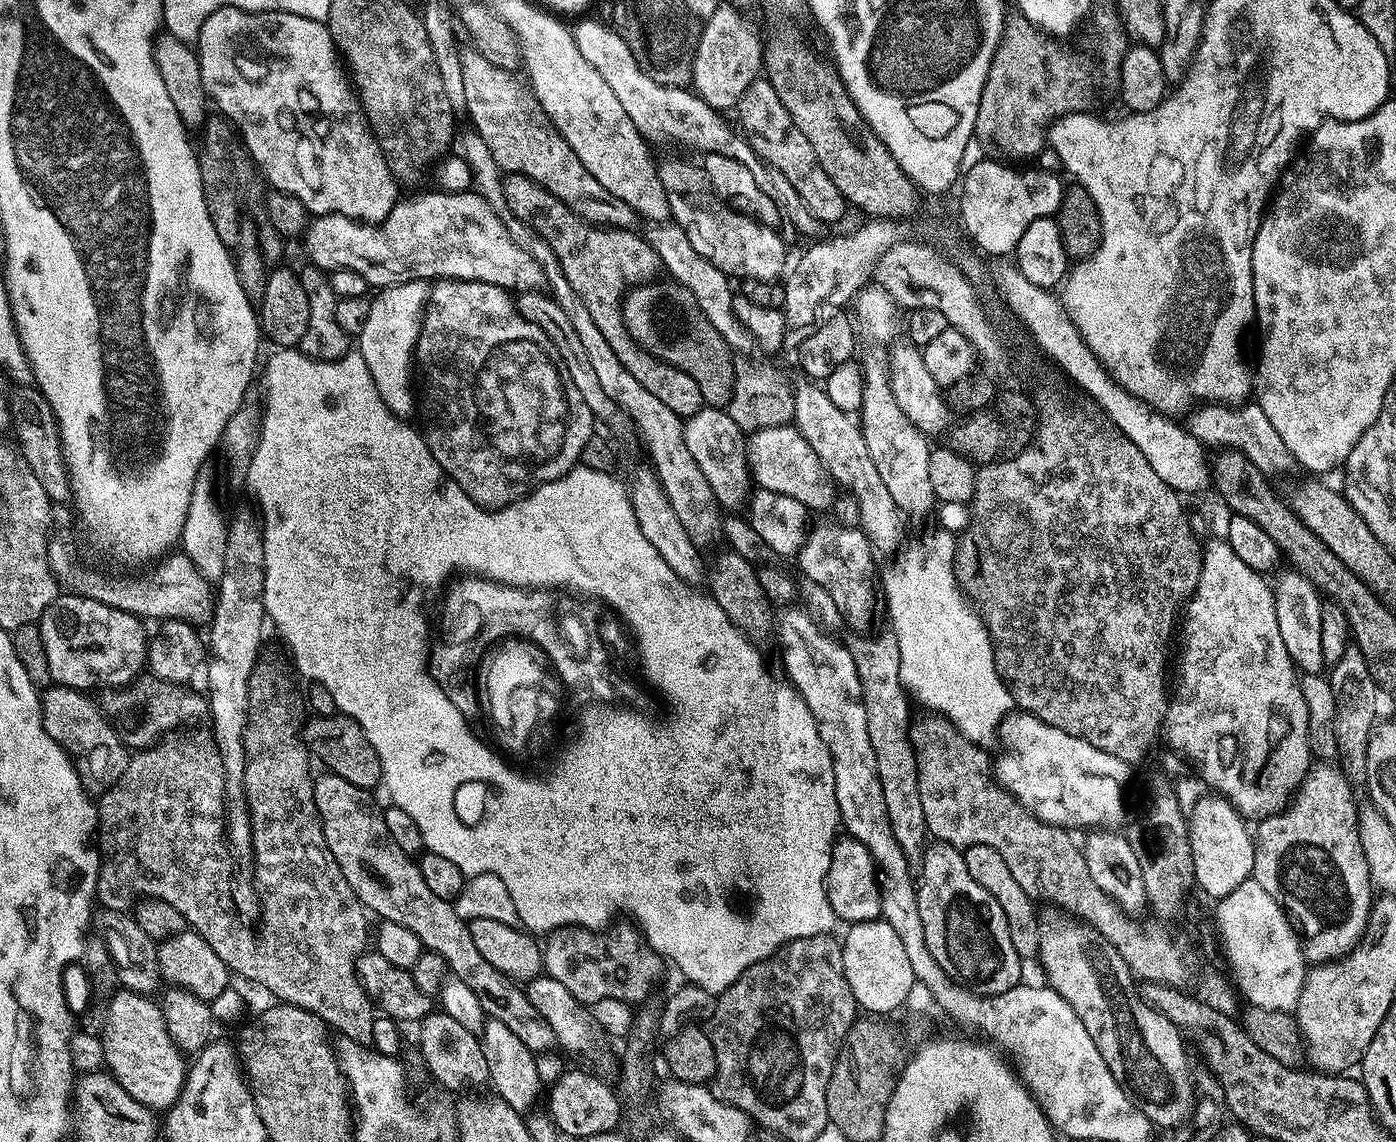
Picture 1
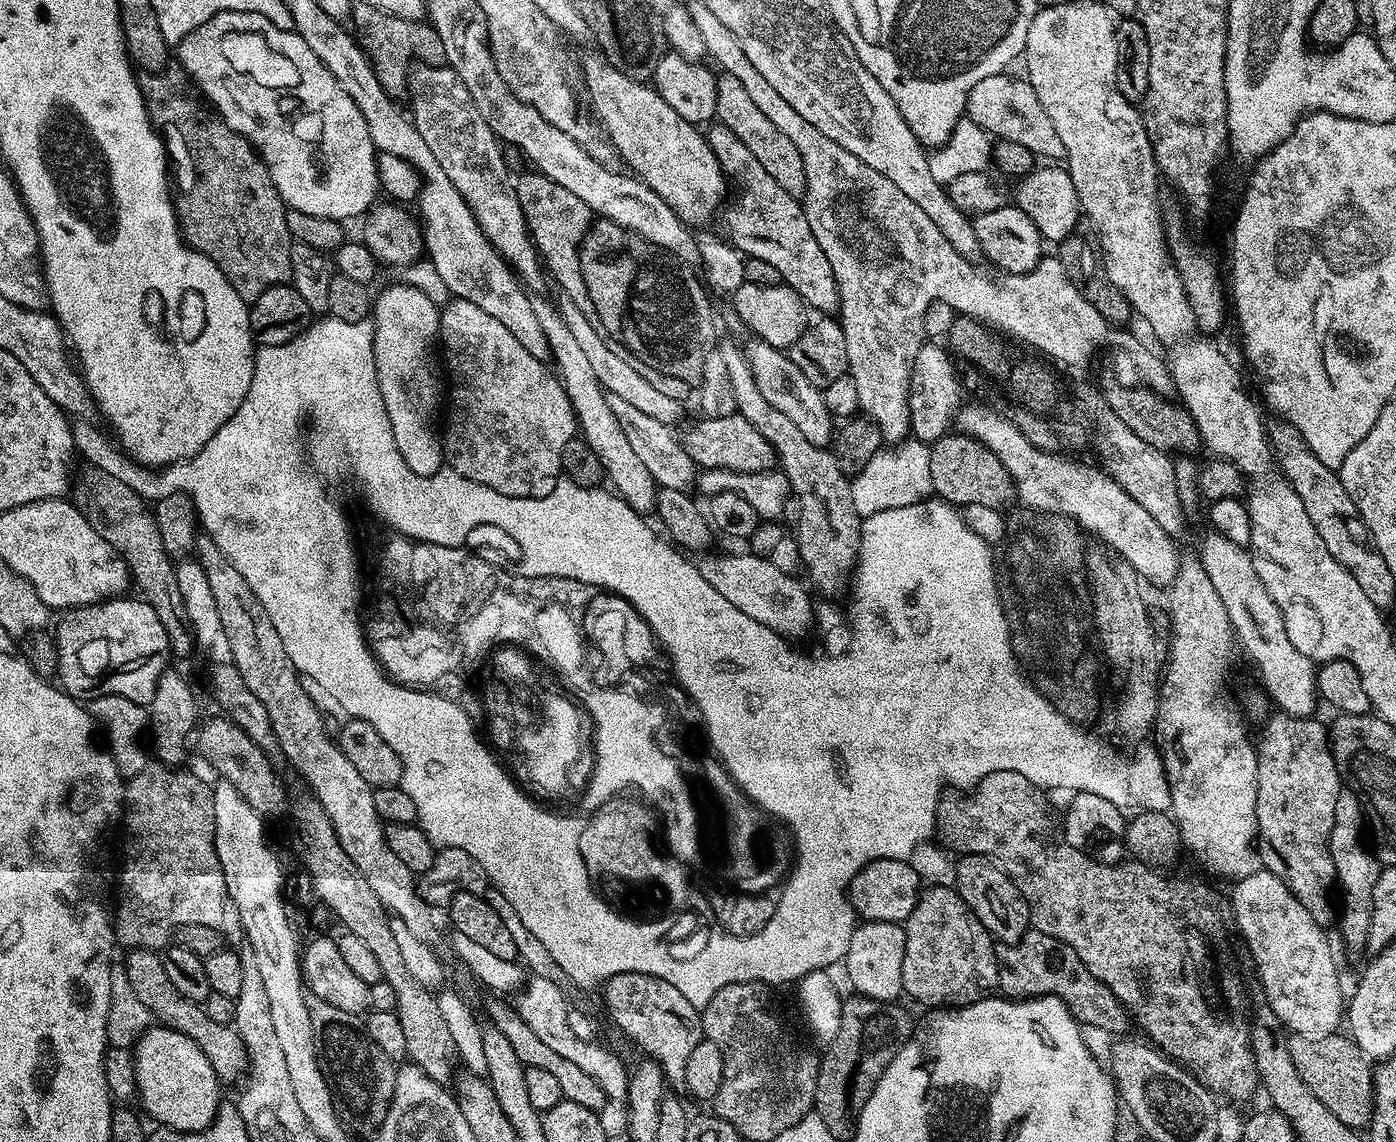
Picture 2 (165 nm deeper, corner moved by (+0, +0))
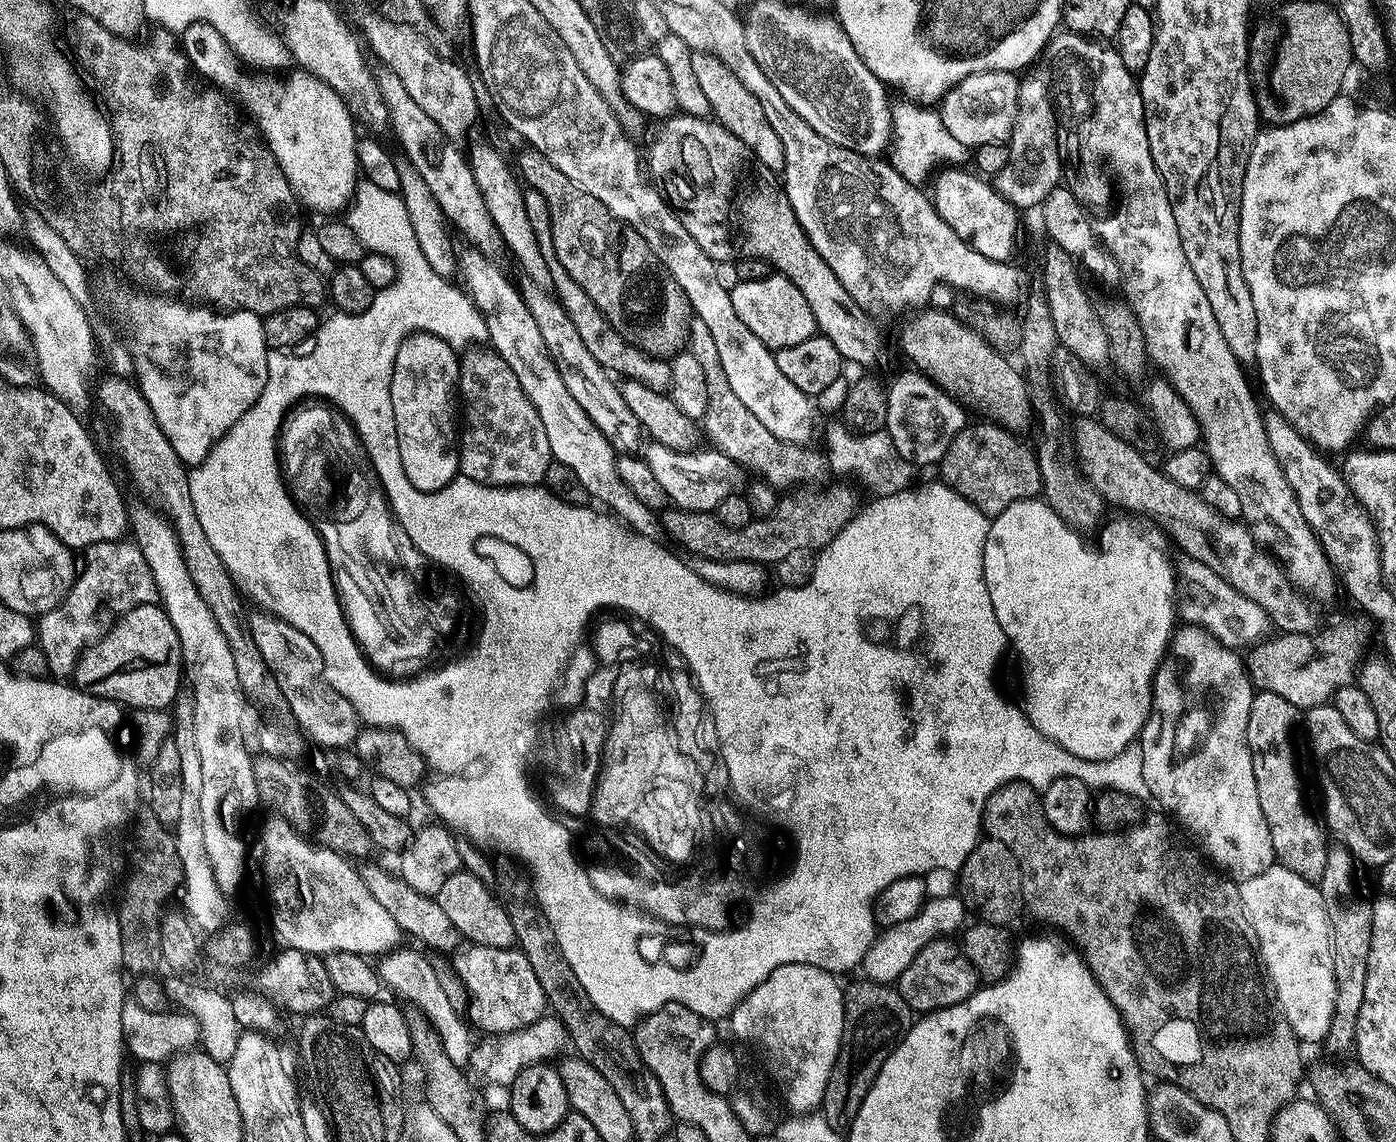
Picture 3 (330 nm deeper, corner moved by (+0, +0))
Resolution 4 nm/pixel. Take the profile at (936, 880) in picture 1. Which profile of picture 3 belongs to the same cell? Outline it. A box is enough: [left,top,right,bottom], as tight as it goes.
[898,938,978,1014]

